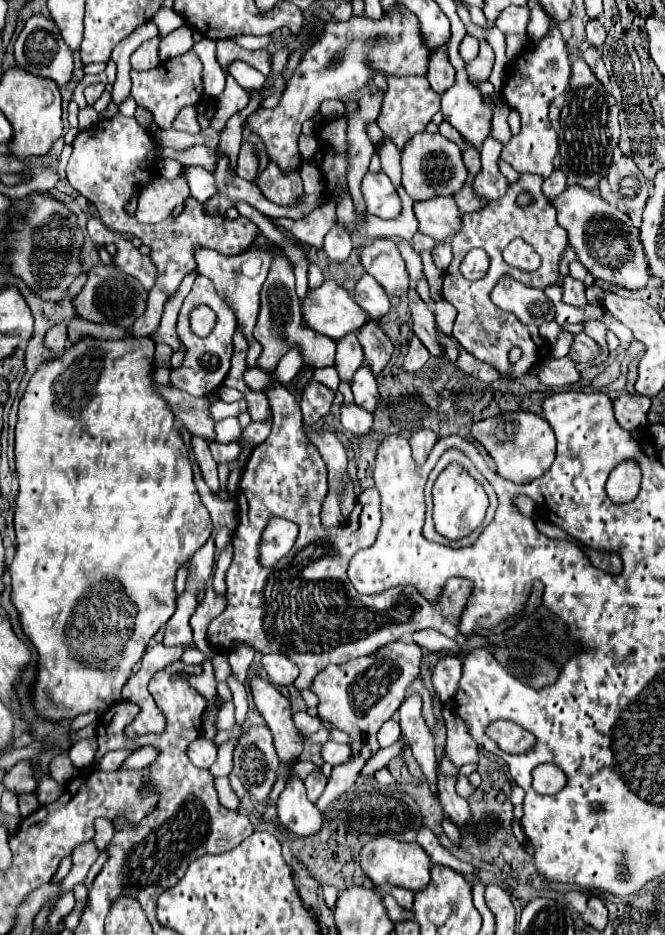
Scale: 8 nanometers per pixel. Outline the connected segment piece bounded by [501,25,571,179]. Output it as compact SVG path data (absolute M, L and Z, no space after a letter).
M551 25L549 35L535 49L525 49L515 61L509 79L501 91L503 101L515 109L521 117L521 133L513 137L501 151L501 159L509 163L517 173L531 173L549 177L555 171L553 159L557 155L557 133L549 121L549 101L567 91L571 63L567 57L567 45L561 31Z

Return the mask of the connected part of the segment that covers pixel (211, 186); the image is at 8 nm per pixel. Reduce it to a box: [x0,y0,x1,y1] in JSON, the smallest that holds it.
[183,167,217,201]

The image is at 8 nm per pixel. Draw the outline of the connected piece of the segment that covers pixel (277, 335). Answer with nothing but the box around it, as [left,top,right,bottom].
[253,257,335,373]

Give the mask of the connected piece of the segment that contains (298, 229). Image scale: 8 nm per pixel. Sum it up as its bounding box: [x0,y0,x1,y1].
[271,201,335,249]

